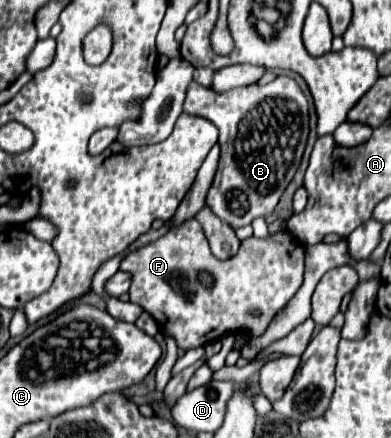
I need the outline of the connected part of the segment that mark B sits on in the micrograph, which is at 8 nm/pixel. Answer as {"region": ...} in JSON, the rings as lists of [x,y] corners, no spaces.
{"region":[[[279,76],[265,86],[243,86],[225,94],[203,88],[193,82],[187,88],[183,112],[201,116],[219,128],[219,192],[207,194],[207,206],[231,228],[241,228],[257,216],[267,216],[277,206],[283,190],[299,168],[307,136],[309,110],[297,82]]]}

